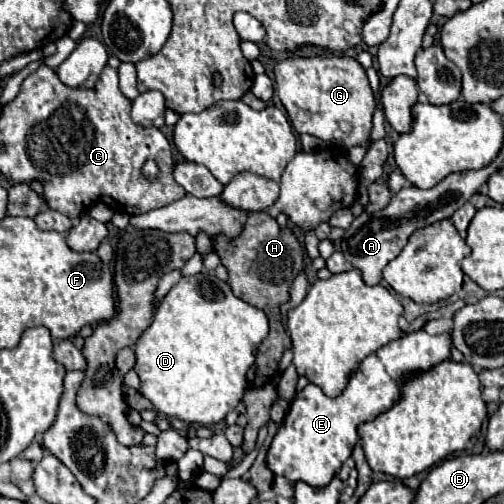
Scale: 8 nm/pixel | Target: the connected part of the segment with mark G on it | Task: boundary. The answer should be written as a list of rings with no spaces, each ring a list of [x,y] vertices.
[[[315,54],[315,56],[289,56],[275,66],[275,88],[277,94],[289,114],[291,126],[297,134],[311,134],[321,140],[325,140],[329,146],[349,150],[357,144],[369,144],[369,132],[371,132],[371,116],[375,110],[373,92],[365,74],[365,68],[351,56],[343,54]]]

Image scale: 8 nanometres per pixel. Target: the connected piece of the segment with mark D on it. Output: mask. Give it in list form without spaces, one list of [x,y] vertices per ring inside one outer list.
[[[213,272],[183,276],[161,300],[151,326],[135,344],[135,372],[141,378],[141,394],[153,402],[159,412],[185,420],[187,424],[215,424],[227,412],[235,410],[247,390],[247,370],[255,362],[255,351],[267,336],[269,324],[263,310],[243,302],[231,292],[231,286]]]

